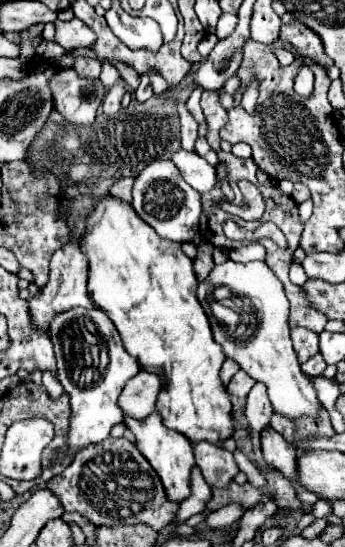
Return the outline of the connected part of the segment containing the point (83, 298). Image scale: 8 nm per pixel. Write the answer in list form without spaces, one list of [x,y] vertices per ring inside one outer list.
[[[78,240],[70,242],[54,252],[54,256],[50,260],[50,280],[40,288],[40,292],[36,296],[28,298],[30,318],[32,318],[32,324],[36,328],[50,332],[50,322],[60,312],[66,312],[74,306],[94,306],[92,298],[88,296],[88,290],[86,290],[86,272],[88,272],[88,262],[86,262],[84,254],[80,252]]]

